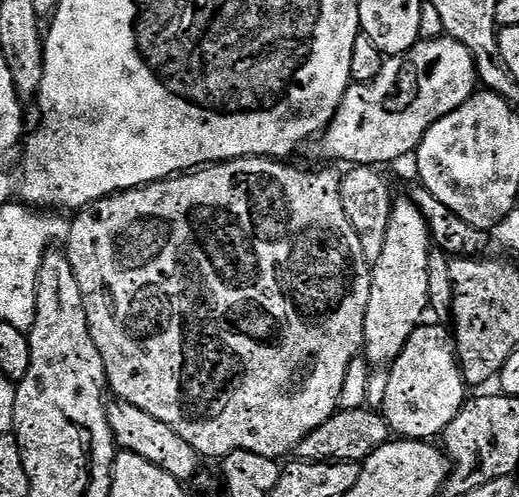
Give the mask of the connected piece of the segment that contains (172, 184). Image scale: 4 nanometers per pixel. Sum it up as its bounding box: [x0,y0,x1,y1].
[64,156,372,460]

